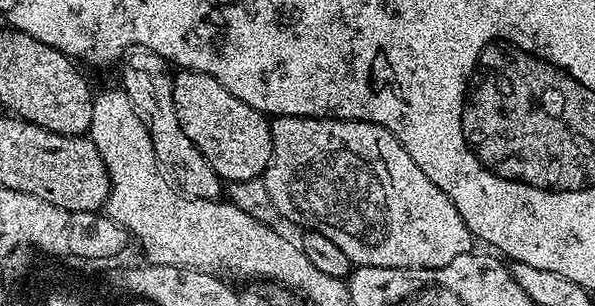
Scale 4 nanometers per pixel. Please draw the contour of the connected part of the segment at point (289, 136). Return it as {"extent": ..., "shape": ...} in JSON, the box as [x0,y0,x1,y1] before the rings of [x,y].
{"extent":[264,115,476,270],"shape":[[[277,115],[270,123],[270,135],[272,136],[272,156],[268,160],[268,168],[264,175],[266,182],[266,194],[270,202],[290,222],[299,222],[306,230],[315,230],[328,240],[332,240],[344,251],[344,256],[354,266],[379,266],[380,268],[428,268],[435,270],[441,266],[452,264],[456,256],[464,256],[475,249],[476,239],[469,228],[464,224],[460,212],[456,212],[456,204],[420,172],[420,164],[404,152],[404,148],[394,139],[392,132],[388,132],[383,126],[377,126],[371,122],[353,122],[347,118],[297,118],[296,116]]]}

